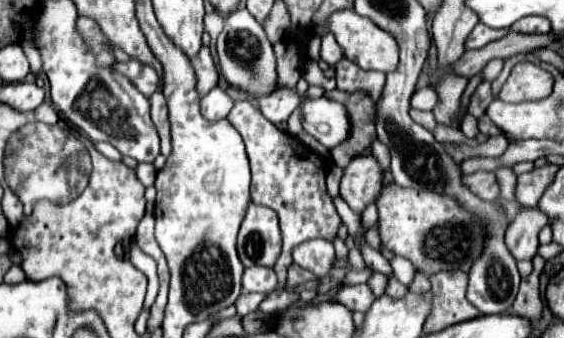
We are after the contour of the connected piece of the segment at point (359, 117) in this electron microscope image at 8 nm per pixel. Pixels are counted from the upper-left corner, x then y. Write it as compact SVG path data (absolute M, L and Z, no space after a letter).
M334 88L330 92L324 92L324 96L346 106L346 112L350 118L350 134L348 134L346 142L342 142L342 144L338 144L338 148L330 150L330 156L336 162L336 166L344 168L354 156L368 150L370 144L376 140L376 130L374 130L374 122L372 122L374 100L364 90L344 92L344 90Z

